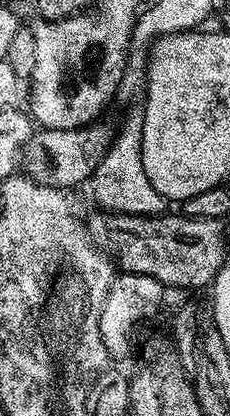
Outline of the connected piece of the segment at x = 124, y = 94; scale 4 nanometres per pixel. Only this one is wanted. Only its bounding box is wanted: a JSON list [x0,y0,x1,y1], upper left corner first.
[89,60,168,217]

